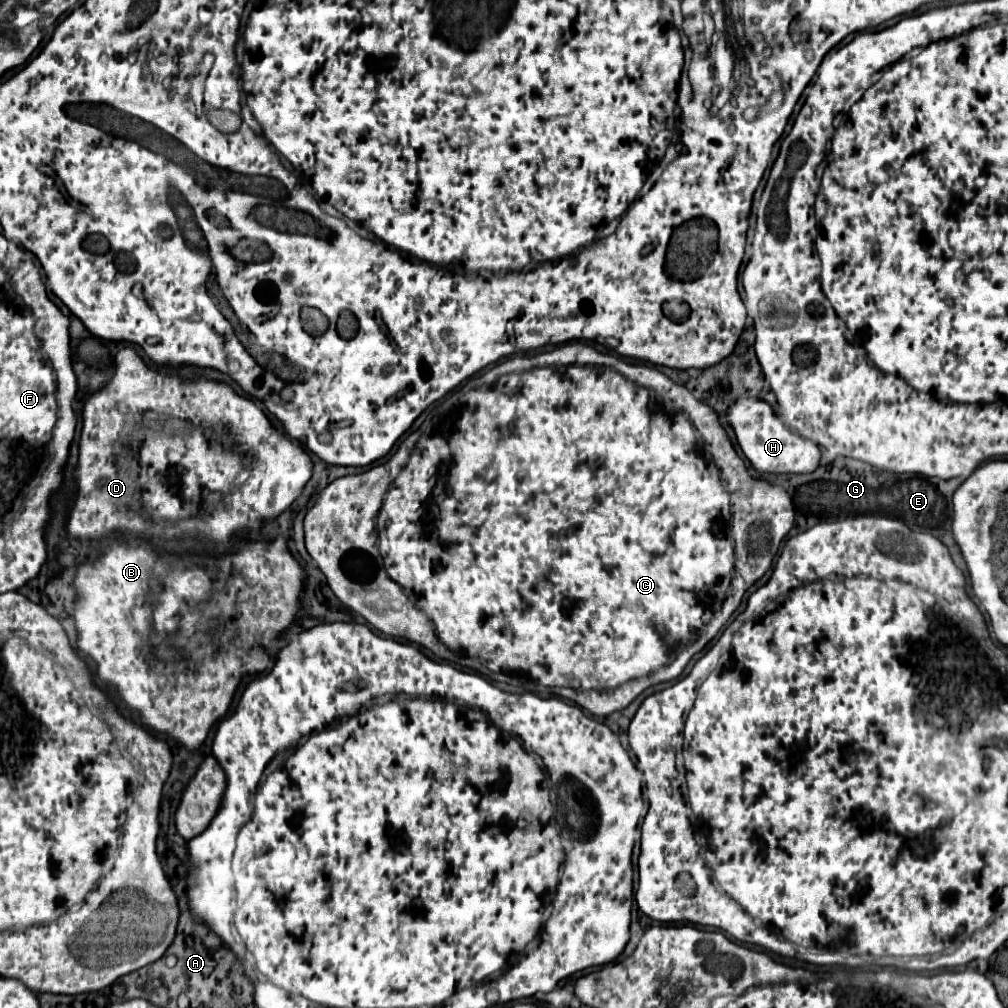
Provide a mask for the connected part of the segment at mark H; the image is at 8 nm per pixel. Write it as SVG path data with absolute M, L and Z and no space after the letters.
M750 396L740 398L730 408L728 422L732 424L732 428L736 432L742 452L746 454L746 458L752 462L752 466L756 470L778 472L778 474L786 474L786 472L804 474L804 472L812 472L818 468L818 462L820 462L818 446L798 434L792 434L766 402L762 402L758 398L750 398Z

